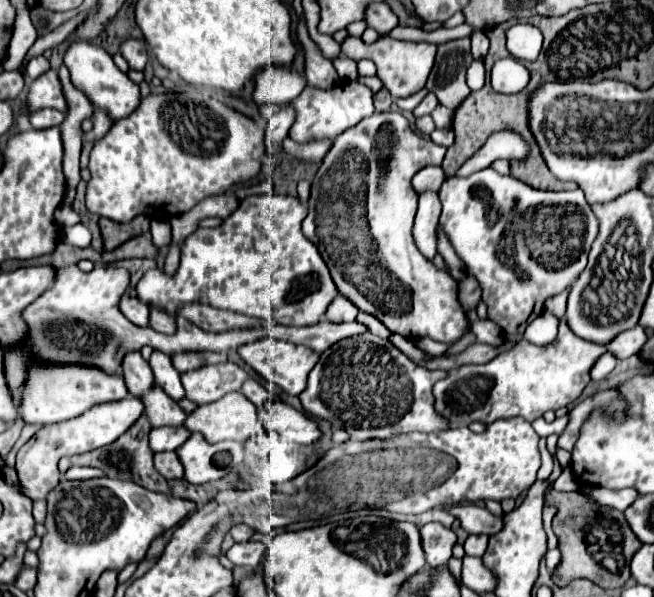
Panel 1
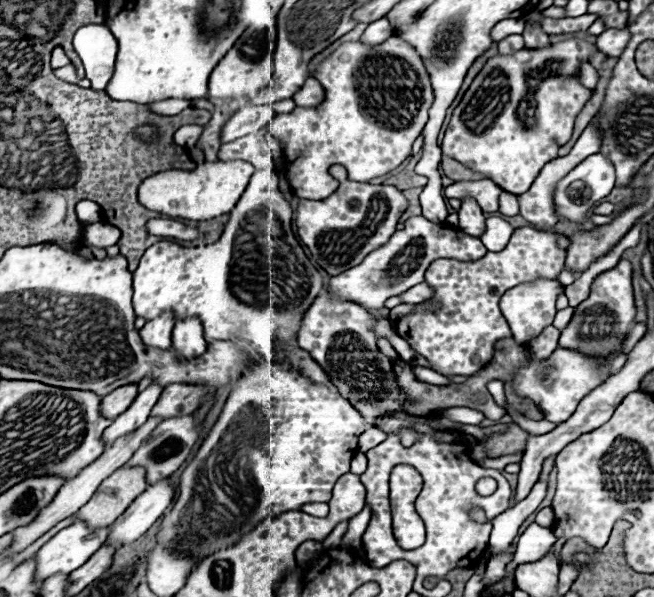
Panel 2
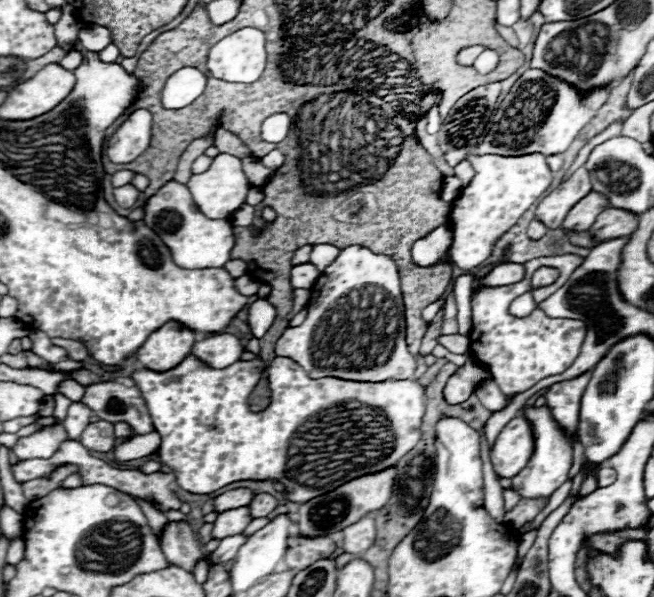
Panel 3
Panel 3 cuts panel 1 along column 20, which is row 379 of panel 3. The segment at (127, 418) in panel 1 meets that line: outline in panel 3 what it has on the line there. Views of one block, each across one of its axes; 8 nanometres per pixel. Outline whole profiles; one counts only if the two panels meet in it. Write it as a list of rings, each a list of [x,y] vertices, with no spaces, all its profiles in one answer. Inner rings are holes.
[[[466,350],[466,364],[460,366],[446,382],[444,386],[444,400],[448,404],[462,404],[466,402],[466,398],[472,396],[472,392],[478,388],[478,384],[482,384],[484,380],[490,380],[492,374],[488,370],[486,364],[478,362],[470,350]]]

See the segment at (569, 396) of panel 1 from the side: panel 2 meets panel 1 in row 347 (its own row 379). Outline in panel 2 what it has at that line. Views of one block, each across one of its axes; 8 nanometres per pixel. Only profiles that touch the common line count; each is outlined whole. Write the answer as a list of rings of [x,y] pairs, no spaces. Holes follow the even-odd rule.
[[[556,348],[554,354],[548,360],[532,360],[530,366],[522,368],[516,376],[514,376],[514,392],[520,398],[526,398],[530,402],[534,402],[546,416],[546,420],[550,422],[566,422],[566,418],[570,418],[570,414],[574,414],[578,402],[590,392],[594,390],[594,386],[602,384],[608,378],[608,368],[606,362],[598,360],[598,358],[588,358],[580,352],[574,350],[566,350],[566,348]],[[552,366],[554,370],[540,378],[538,374]]]

